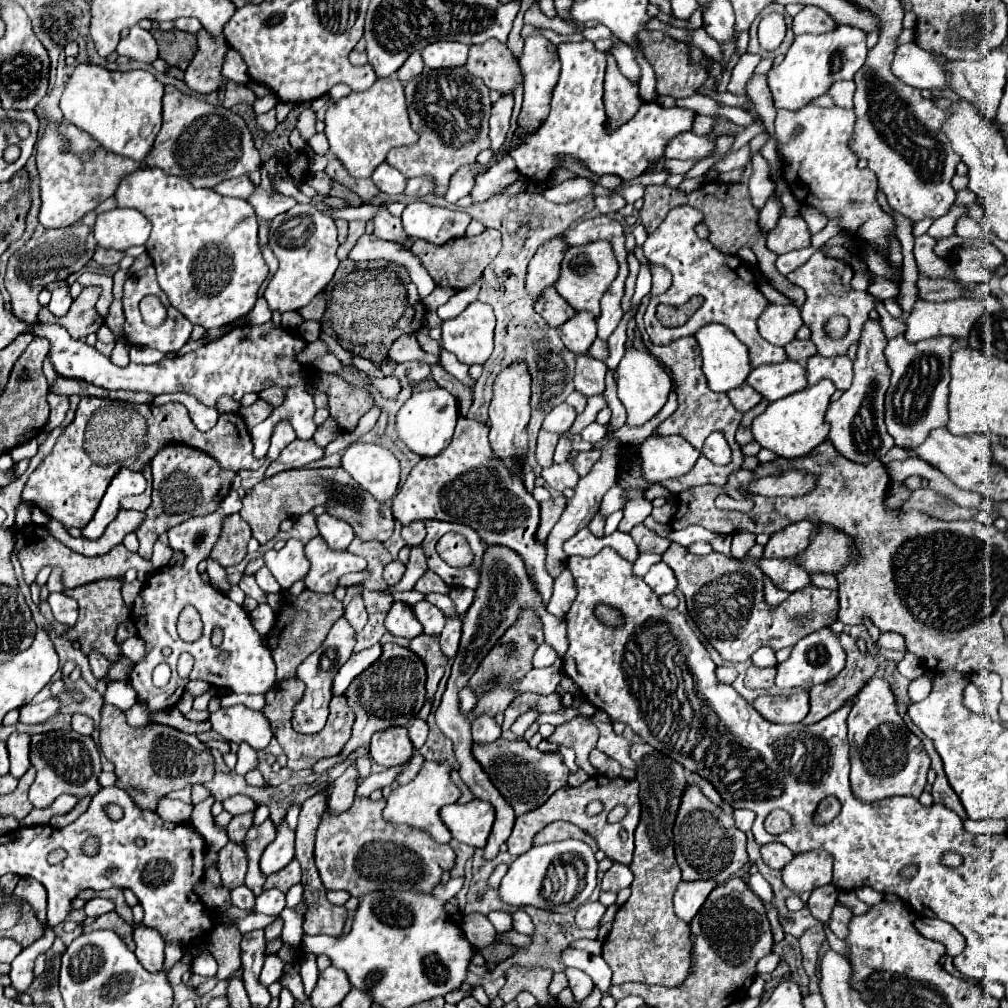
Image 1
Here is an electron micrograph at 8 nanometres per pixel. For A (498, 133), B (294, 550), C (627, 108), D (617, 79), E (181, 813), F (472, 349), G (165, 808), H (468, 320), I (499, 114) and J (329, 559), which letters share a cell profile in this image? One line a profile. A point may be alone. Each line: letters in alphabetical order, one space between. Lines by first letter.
A I
B
C D
E G
F H
J

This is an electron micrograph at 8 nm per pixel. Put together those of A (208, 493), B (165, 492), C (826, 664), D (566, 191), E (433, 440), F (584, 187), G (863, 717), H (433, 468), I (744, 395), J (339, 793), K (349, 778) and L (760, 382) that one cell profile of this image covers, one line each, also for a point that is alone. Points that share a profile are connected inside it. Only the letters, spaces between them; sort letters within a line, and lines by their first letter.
A B
C
D F
E
G
H
I
J K
L

